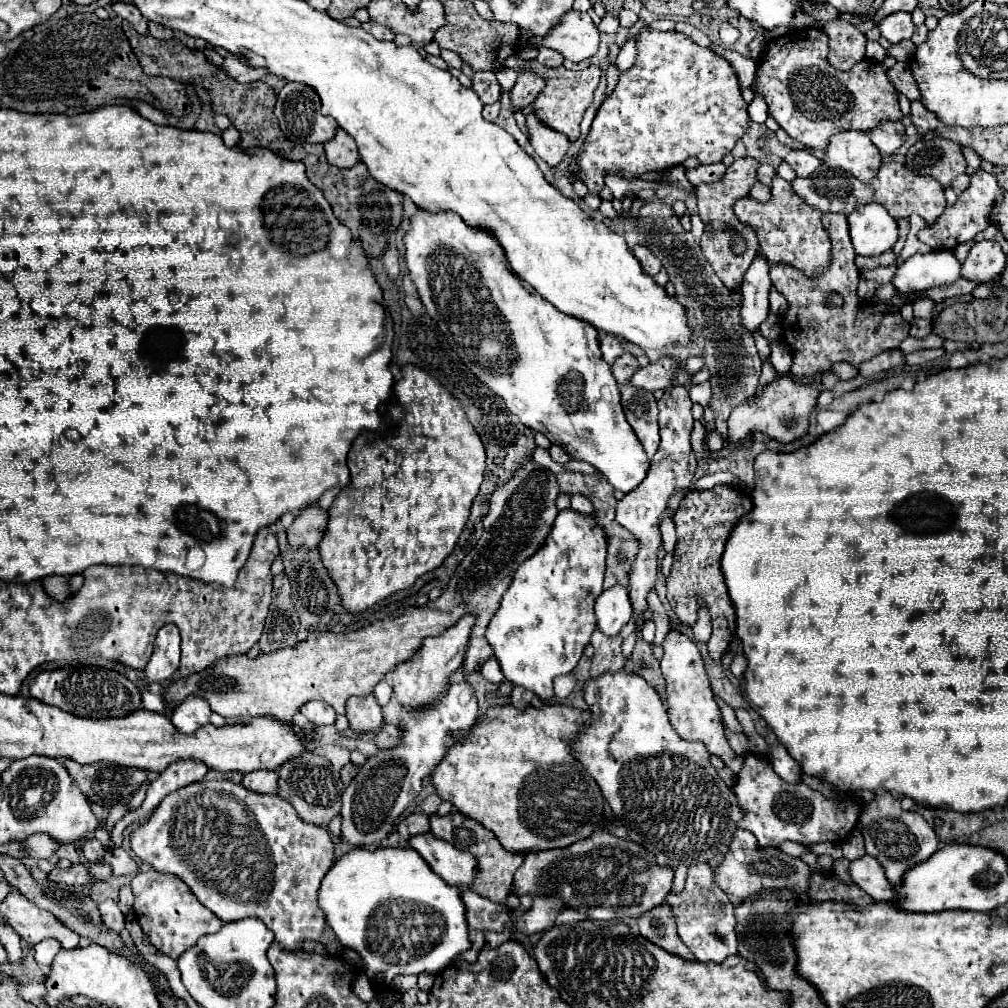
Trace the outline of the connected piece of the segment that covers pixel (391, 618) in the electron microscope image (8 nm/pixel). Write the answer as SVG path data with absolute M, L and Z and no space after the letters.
M533 459L523 461L513 477L491 493L483 535L459 563L441 597L429 601L425 607L399 609L387 615L383 621L345 635L309 635L305 641L297 643L297 647L287 647L255 659L249 659L247 655L225 657L201 673L181 677L171 683L171 687L165 691L167 705L179 705L187 695L201 695L209 701L211 709L225 719L237 717L245 721L251 717L269 715L291 721L301 705L321 699L337 713L345 713L345 701L351 695L369 695L389 671L419 651L425 637L441 635L467 613L475 615L475 625L471 629L461 667L465 679L469 679L471 673L479 671L479 665L493 657L493 649L485 639L487 623L499 609L499 601L511 585L517 567L543 547L559 513L555 507L557 497L557 477L549 469L537 467Z

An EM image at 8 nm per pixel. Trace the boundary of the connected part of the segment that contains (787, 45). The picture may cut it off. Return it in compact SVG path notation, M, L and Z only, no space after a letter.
M809 27L785 33L767 43L755 77L757 93L769 105L769 115L797 141L809 149L825 151L829 139L845 129L871 131L883 121L899 121L899 91L887 77L887 69L871 59L855 63L849 71L835 69L829 59L829 37Z

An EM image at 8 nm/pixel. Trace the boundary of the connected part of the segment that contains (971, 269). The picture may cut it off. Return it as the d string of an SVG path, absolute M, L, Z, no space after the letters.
M985 239L971 247L963 263L961 275L977 283L989 283L1001 273L1003 265L1005 265L1005 253L1001 245L995 239L989 239L989 241Z

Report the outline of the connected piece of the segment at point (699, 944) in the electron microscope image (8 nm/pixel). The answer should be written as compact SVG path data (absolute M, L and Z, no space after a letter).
M691 865L683 891L669 893L667 903L671 905L677 931L683 943L691 949L697 961L715 961L721 963L727 957L737 953L737 935L735 935L735 915L729 895L715 883L715 871L709 865Z

